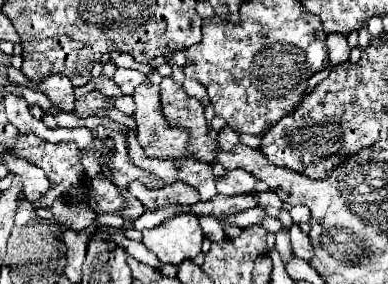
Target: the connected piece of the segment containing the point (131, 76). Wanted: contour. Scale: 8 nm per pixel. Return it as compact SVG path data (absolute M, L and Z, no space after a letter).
M117 69L113 81L123 91L123 95L133 95L137 85L149 83L149 79L141 71L135 71L135 69Z

